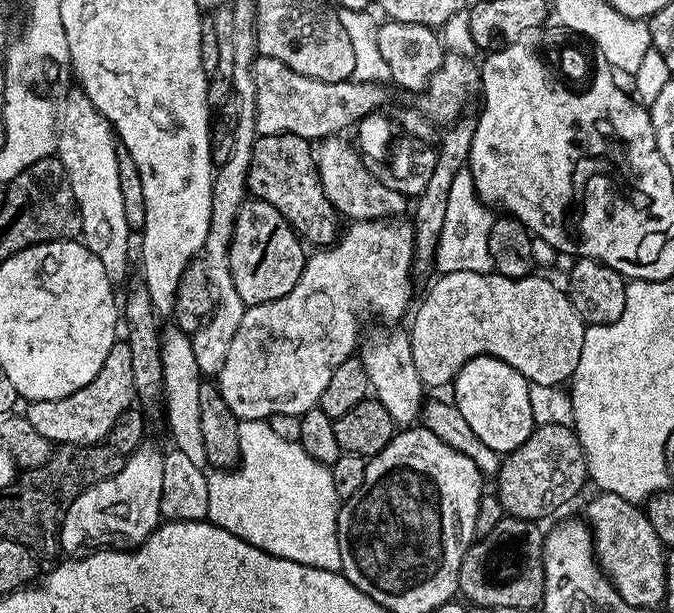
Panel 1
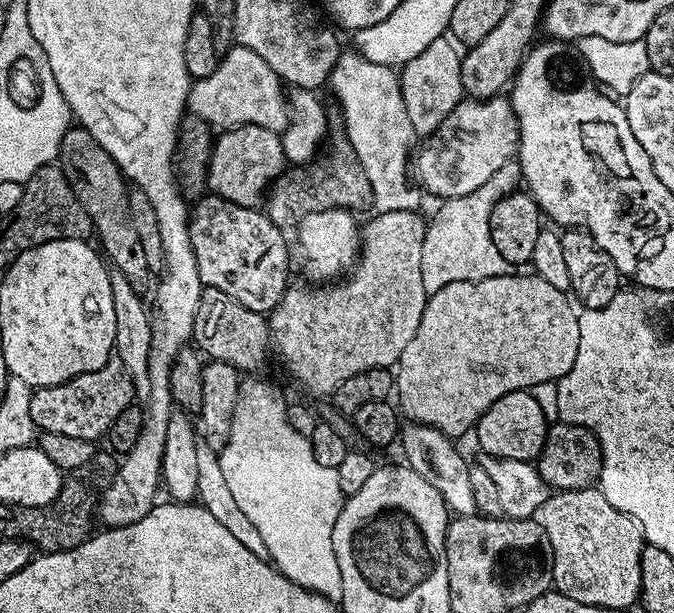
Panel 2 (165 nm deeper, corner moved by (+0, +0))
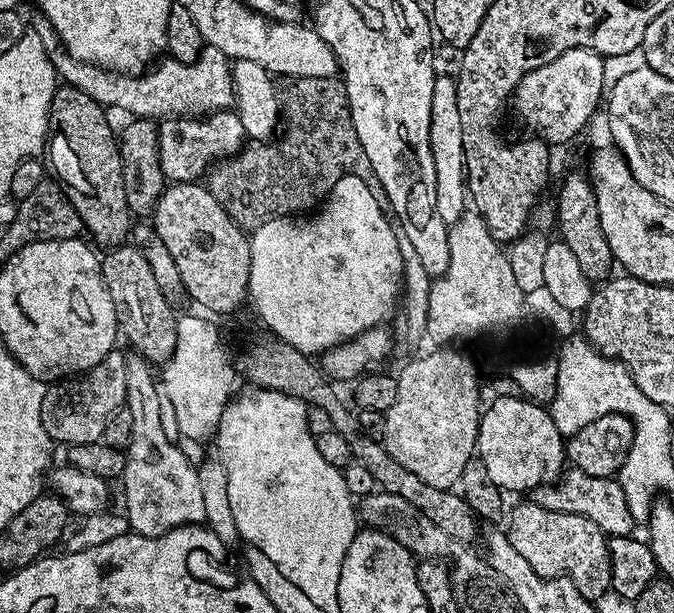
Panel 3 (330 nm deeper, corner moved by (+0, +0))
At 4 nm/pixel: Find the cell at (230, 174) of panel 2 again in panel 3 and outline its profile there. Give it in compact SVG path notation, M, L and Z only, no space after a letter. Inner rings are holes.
M232 110L209 112L203 118L168 118L159 125L158 131L164 179L178 184L199 181L213 162L236 155L246 143L242 122Z

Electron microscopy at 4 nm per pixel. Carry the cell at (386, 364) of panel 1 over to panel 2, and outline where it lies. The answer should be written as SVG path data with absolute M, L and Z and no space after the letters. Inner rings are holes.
M408 422L399 429L398 444L404 447L403 459L409 468L412 468L434 490L442 494L442 498L448 506L449 513L456 516L475 516L477 515L474 494L470 487L470 467L460 457L460 452L455 448L453 437L445 436L437 428L429 428L426 424Z

